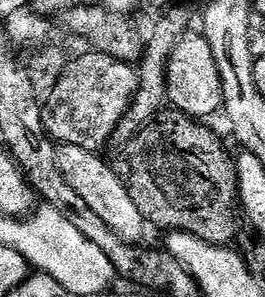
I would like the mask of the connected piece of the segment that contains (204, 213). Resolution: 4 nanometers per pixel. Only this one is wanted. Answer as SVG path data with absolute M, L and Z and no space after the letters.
M162 111L118 151L113 167L148 225L153 224L163 232L191 233L210 244L227 246L237 232L239 174L231 176L229 182L230 158L195 158L195 152L221 152L227 147L217 133L203 124L206 123L183 112Z

